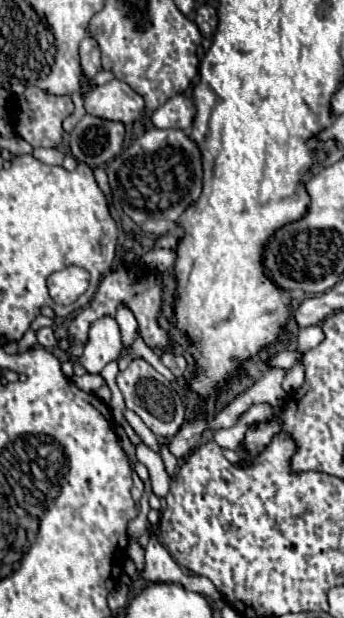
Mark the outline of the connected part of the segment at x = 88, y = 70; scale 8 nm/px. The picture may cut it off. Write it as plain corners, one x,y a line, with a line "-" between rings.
84,38
80,44
80,66
82,66
82,82
90,82
100,66
100,50
92,38

